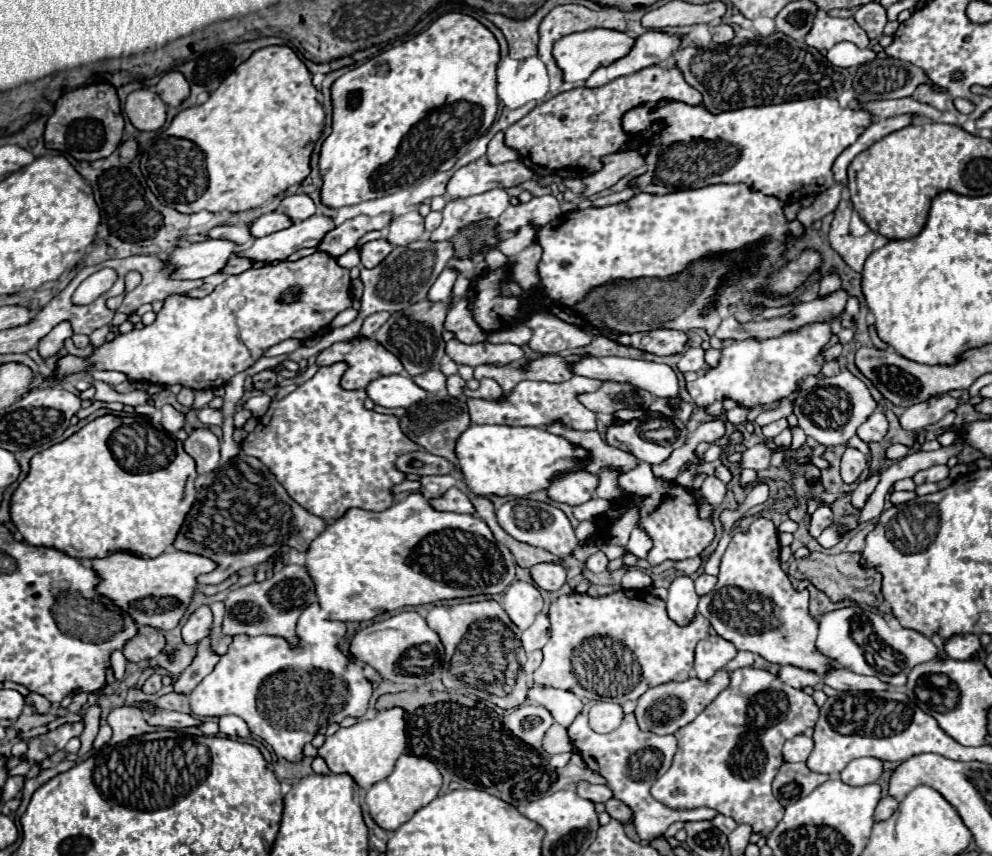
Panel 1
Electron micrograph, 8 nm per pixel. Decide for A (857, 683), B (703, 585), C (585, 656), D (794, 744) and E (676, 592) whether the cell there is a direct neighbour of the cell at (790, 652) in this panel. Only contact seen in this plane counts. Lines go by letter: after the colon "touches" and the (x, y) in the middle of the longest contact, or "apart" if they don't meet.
A: touches (828, 671)
B: touches (712, 589)
C: touches (706, 618)
D: apart
E: touches (697, 605)

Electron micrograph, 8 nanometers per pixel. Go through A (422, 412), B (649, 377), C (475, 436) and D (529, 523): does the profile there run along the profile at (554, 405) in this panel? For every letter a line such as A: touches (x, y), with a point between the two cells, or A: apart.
A: touches (468, 411)
B: touches (589, 377)
C: touches (508, 425)
D: apart

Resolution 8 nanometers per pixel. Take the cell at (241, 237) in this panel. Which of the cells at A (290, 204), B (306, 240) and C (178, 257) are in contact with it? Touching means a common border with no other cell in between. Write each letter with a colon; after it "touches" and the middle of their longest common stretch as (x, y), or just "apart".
A: apart
B: touches (249, 244)
C: touches (226, 240)

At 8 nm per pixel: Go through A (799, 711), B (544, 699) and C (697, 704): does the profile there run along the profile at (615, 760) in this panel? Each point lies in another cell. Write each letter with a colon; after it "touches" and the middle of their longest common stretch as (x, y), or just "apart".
A: touches (663, 774)
B: touches (575, 718)
C: touches (649, 731)

